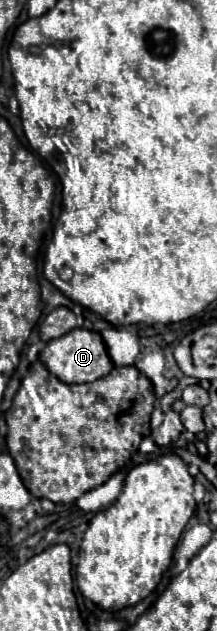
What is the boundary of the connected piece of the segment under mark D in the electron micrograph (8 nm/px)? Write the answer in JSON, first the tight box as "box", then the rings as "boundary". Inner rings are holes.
{"box":[39,328,113,384],"boundary":[[[75,328],[67,332],[65,336],[59,336],[55,340],[49,340],[43,352],[39,354],[39,360],[47,366],[51,374],[55,374],[59,380],[67,384],[81,384],[81,382],[95,382],[103,376],[107,376],[113,370],[111,358],[107,356],[107,348],[103,344],[103,338],[99,332]]]}

